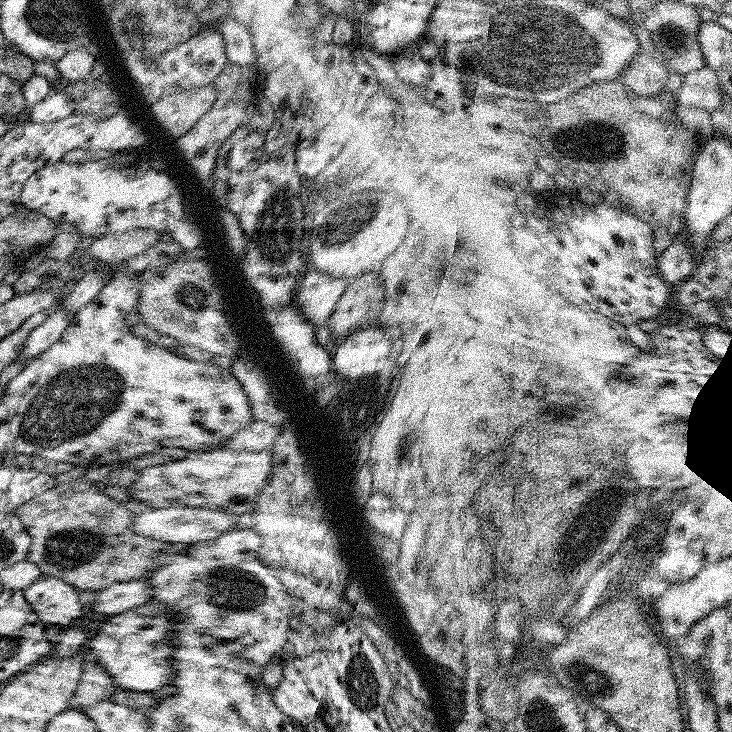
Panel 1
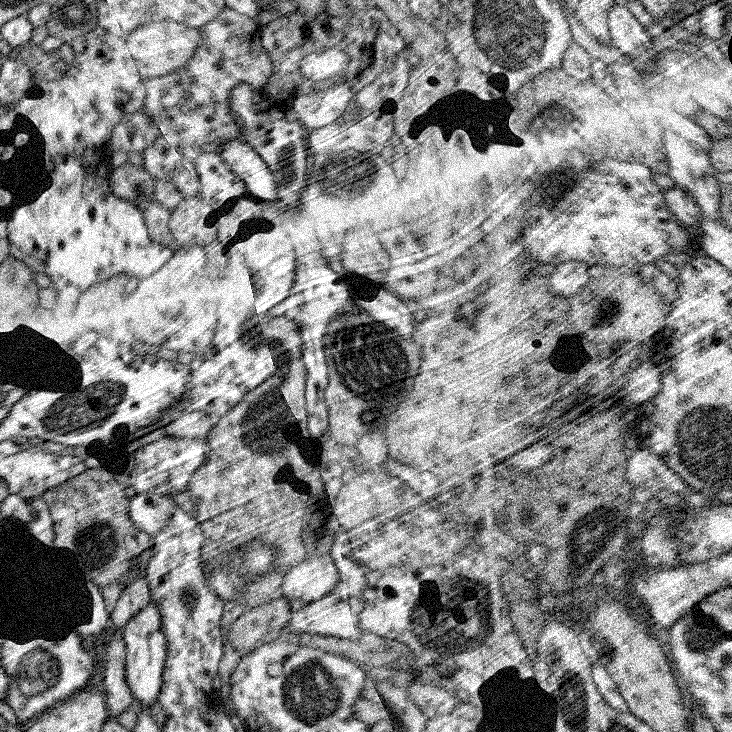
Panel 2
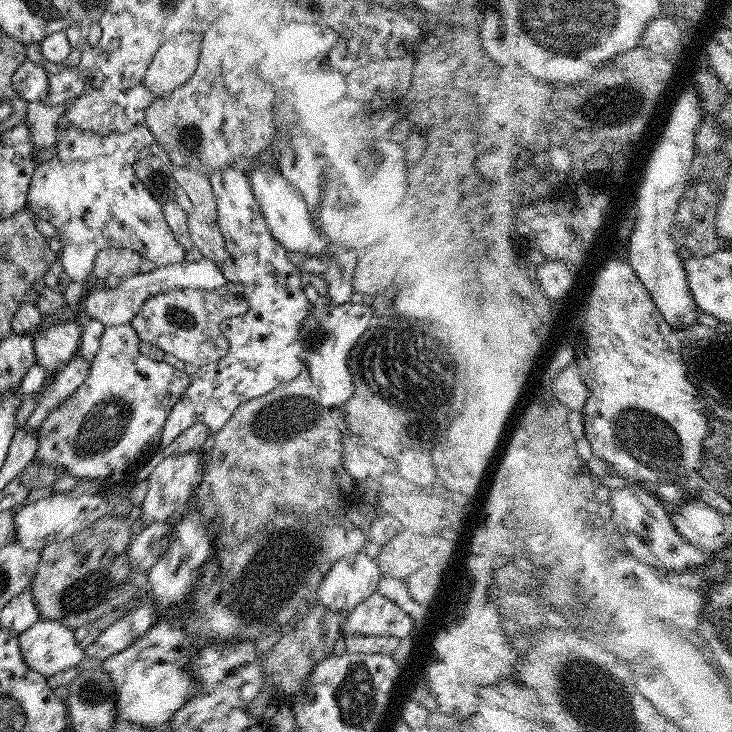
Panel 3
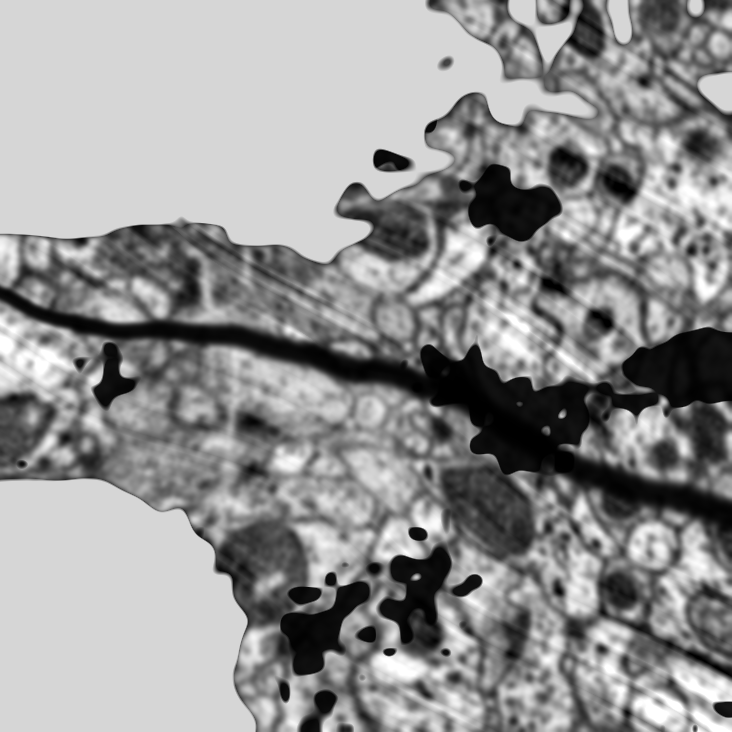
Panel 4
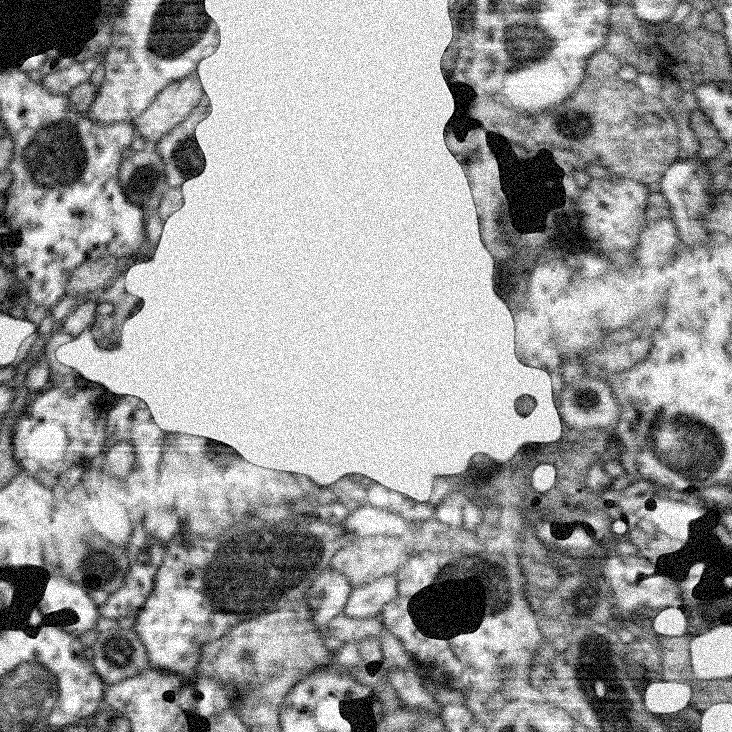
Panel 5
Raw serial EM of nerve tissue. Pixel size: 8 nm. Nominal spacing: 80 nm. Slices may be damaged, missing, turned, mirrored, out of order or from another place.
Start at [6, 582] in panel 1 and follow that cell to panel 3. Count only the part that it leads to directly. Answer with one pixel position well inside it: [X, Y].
[18, 613]

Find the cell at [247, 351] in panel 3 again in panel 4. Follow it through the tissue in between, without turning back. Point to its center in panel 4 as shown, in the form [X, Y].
[508, 349]

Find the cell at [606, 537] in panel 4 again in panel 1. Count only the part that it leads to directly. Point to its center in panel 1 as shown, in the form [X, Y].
[126, 596]

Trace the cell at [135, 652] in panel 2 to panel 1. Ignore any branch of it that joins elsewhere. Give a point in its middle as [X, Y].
[125, 651]

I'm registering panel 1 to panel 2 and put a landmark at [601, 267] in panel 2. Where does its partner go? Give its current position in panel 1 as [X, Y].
[563, 296]

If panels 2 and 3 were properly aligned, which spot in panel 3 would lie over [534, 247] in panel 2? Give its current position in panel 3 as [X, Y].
[530, 229]

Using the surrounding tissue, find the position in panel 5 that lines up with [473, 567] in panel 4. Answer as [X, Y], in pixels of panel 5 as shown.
[282, 626]

